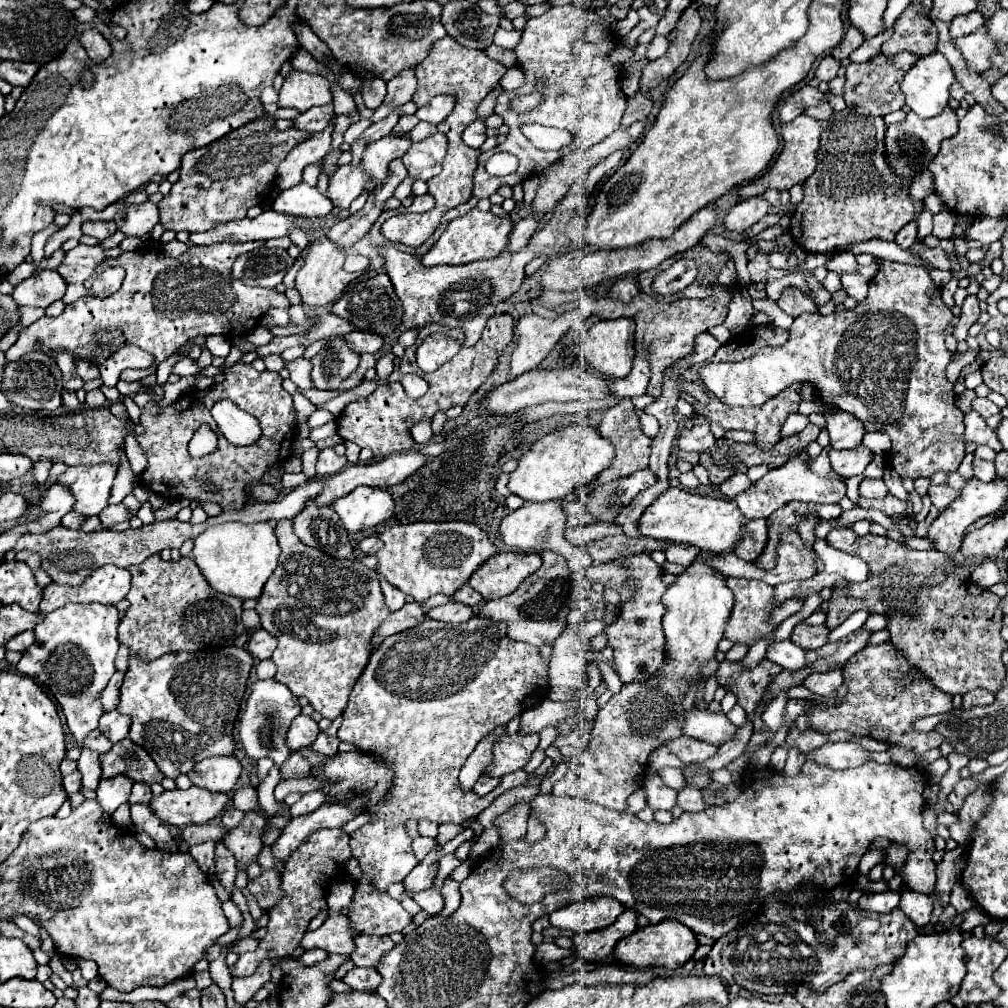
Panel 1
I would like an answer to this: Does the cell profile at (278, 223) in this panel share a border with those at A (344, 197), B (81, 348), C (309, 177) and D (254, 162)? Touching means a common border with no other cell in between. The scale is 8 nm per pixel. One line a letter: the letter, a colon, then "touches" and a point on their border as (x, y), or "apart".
A: apart
B: touches (227, 240)
C: apart
D: touches (216, 224)

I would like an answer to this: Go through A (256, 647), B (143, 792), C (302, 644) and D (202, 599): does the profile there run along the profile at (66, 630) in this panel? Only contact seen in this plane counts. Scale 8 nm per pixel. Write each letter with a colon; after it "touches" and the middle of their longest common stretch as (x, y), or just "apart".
A: apart
B: apart
C: apart
D: touches (117, 632)

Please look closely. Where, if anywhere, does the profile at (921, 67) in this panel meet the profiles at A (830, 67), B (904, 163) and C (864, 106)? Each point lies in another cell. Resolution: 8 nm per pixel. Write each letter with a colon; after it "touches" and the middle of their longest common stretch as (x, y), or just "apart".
A: apart
B: touches (928, 117)
C: touches (903, 79)

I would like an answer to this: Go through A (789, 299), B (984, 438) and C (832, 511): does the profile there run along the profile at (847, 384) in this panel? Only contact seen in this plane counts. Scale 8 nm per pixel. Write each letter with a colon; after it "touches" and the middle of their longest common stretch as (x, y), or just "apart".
A: touches (806, 311)
B: touches (964, 428)
C: apart

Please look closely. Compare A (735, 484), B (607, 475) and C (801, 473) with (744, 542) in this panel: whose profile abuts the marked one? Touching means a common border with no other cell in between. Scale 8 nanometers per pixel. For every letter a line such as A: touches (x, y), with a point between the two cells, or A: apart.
A: apart
B: apart
C: touches (757, 519)

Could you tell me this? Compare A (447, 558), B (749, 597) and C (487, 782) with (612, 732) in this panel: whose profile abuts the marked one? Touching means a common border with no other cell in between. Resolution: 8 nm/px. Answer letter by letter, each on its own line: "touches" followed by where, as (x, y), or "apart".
A: apart
B: touches (731, 607)
C: apart

